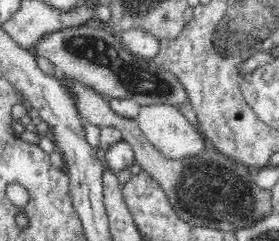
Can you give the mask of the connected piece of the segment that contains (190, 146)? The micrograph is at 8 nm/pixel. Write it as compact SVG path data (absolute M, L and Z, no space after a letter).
M144 105L137 119L142 134L163 156L182 160L210 149L200 131L174 106Z

